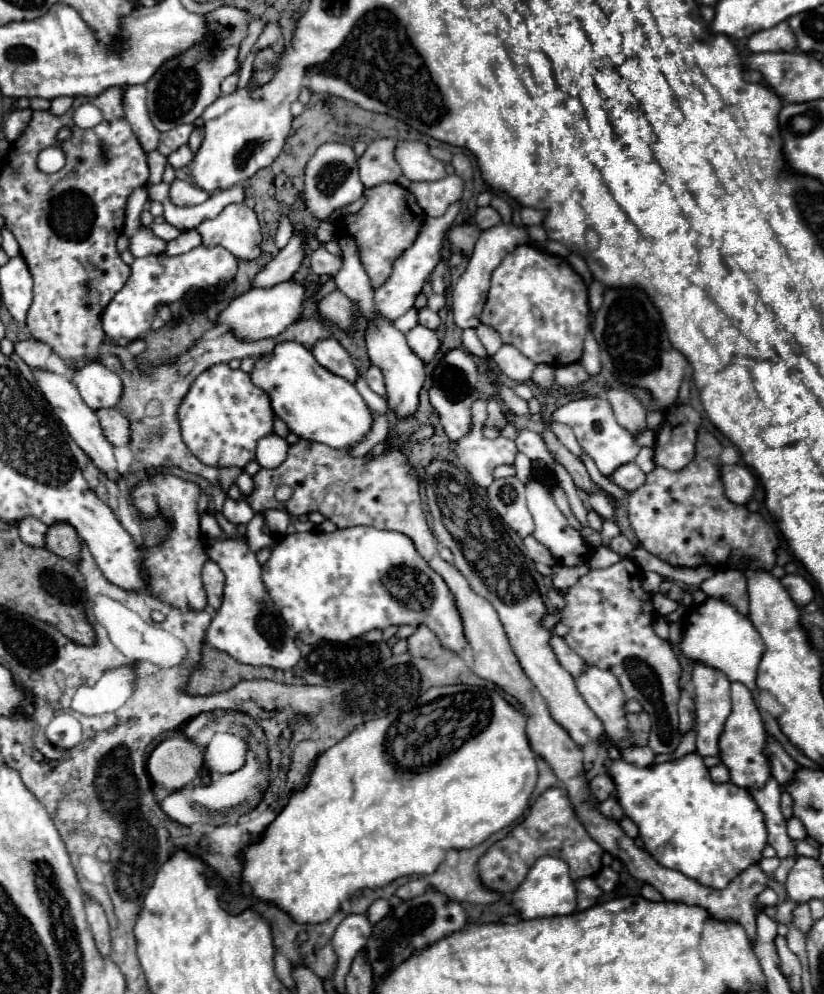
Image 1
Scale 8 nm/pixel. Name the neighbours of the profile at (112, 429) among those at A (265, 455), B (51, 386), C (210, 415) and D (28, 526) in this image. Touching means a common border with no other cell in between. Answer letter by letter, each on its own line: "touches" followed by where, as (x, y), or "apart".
A: apart
B: touches (103, 430)
C: apart
D: apart

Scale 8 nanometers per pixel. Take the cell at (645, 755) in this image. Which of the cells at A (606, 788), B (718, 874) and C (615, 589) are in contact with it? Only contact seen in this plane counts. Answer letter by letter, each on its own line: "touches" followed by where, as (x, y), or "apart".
A: apart
B: touches (635, 764)
C: touches (652, 750)

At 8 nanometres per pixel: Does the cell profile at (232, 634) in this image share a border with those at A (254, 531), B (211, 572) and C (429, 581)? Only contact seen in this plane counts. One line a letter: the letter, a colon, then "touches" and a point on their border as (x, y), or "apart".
A: touches (249, 544)
B: touches (224, 580)
C: touches (273, 601)

